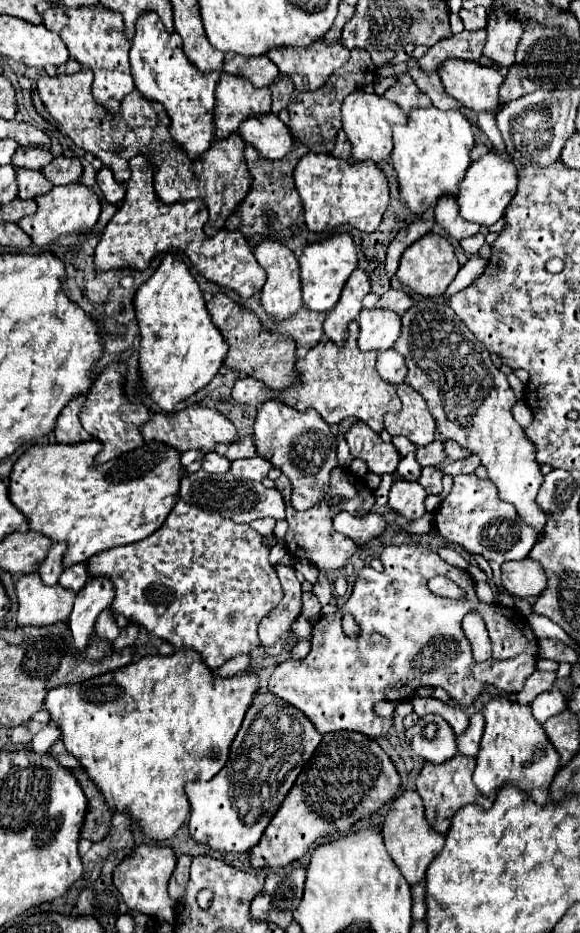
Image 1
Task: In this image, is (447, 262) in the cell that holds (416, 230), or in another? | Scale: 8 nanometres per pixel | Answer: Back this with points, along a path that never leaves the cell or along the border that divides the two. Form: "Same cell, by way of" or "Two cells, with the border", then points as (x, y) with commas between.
Two cells, with the border (395, 279), (405, 249), (415, 243), (417, 239), (422, 239), (423, 235), (431, 232)

